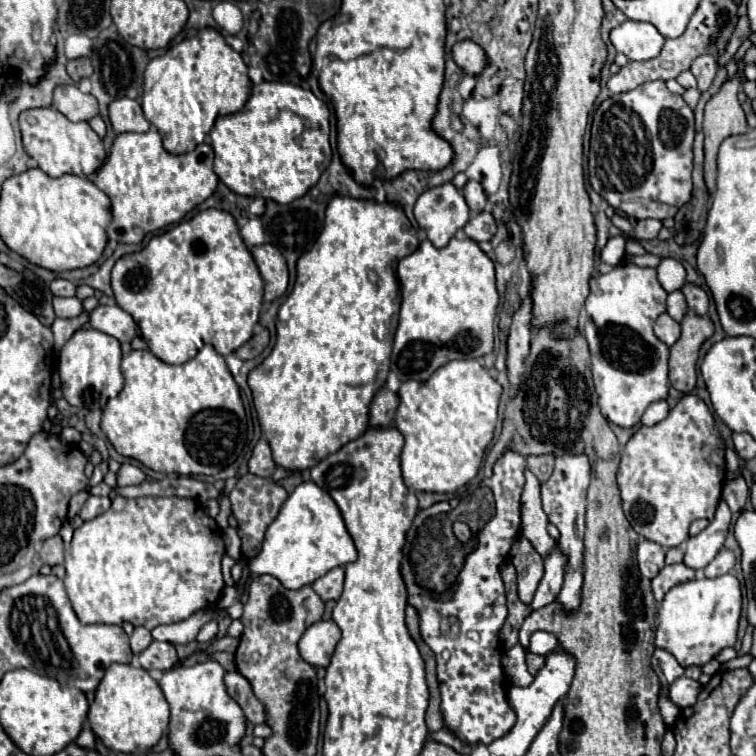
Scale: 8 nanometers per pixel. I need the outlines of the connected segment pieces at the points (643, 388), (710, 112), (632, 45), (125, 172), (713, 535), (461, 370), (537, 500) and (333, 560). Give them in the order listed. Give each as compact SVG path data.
M627 264L591 278L583 334L591 350L593 382L599 394L601 412L609 422L621 428L639 424L651 402L667 400L669 346L653 334L653 324L657 316L665 312L665 304L667 292L659 284L655 268Z
M739 76L727 78L717 94L709 98L705 104L705 184L709 192L715 192L717 180L717 152L721 142L731 134L743 134L747 130L745 112L737 100L739 92Z
M625 20L611 30L611 44L629 60L651 60L663 48L665 38L653 24Z
M151 128L149 132L143 132L143 134L137 134L137 132L117 134L107 162L95 176L95 184L111 198L113 220L107 228L109 238L117 242L125 242L125 244L139 244L149 232L155 232L169 224L179 222L189 210L193 210L197 204L207 200L215 192L219 178L213 172L213 148L209 144L199 144L195 150L185 154L171 154L163 148L161 134L155 128Z
M721 498L711 524L701 534L691 536L687 540L683 562L695 570L705 568L721 550L721 546L727 538L727 532L729 532L729 524L731 524L731 510L729 510L727 502Z
M451 360L427 382L401 384L395 428L405 438L401 472L409 490L449 494L477 476L483 454L493 440L501 384L477 360Z
M525 468L525 488L521 494L521 534L543 556L557 542L547 534L547 515L542 508L540 491L539 480Z
M303 482L289 494L275 520L269 524L261 552L249 562L249 572L251 576L275 576L285 588L297 590L313 584L335 566L355 562L355 558L355 544L333 498L315 482Z

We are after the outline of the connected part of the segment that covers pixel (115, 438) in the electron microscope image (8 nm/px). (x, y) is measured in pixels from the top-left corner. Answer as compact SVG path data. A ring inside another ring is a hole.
M205 344L195 358L177 366L159 360L149 350L133 350L123 358L121 370L125 376L125 386L107 402L101 416L101 430L121 456L135 458L155 472L175 472L185 476L219 474L235 462L247 440L247 416L239 386L233 380L223 356L213 346Z

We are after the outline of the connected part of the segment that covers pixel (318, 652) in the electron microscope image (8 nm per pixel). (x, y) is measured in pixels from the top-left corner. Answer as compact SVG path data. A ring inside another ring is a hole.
M319 620L311 624L299 642L301 656L313 666L329 666L337 642L341 640L341 630L333 620Z

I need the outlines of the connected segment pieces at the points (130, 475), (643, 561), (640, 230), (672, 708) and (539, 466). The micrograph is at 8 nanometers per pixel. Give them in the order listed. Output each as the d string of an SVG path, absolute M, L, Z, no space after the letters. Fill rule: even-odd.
M121 464L117 472L117 484L119 486L131 486L131 484L141 484L145 480L145 474L139 466L133 464Z
M641 538L639 548L637 548L637 560L639 560L641 574L651 580L665 566L665 548L655 544L655 542L649 542L649 540Z
M639 220L637 222L637 226L635 226L635 232L633 232L633 236L635 236L635 240L653 240L653 238L657 238L657 234L659 234L659 230L661 230L661 222L659 220Z
M658 699L658 706L665 726L671 730L679 718L681 710L670 699Z
M545 454L545 456L529 456L529 458L527 458L527 466L529 466L529 470L531 470L541 482L547 482L547 478L551 476L553 460L555 460L555 456L551 456L551 454Z

